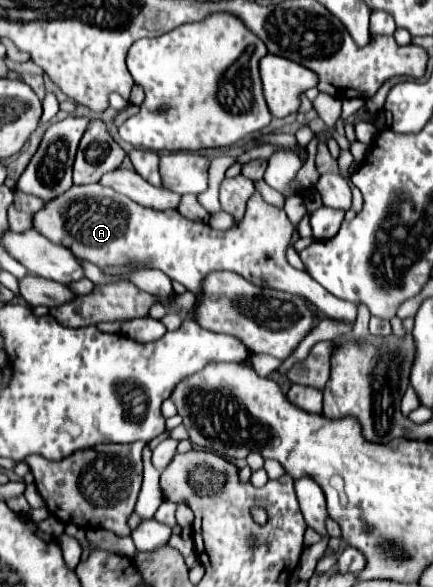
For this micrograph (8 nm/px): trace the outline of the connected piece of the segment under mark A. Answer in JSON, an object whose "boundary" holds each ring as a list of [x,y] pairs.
{"boundary":[[[100,183],[82,187],[74,185],[68,193],[52,199],[34,215],[34,229],[50,241],[68,247],[78,259],[86,259],[100,269],[120,265],[160,269],[172,281],[178,281],[188,291],[192,291],[196,295],[196,305],[204,295],[202,281],[208,273],[234,271],[252,281],[256,287],[288,291],[308,299],[328,319],[344,321],[350,325],[356,321],[354,303],[332,297],[332,293],[320,287],[312,277],[308,277],[308,273],[288,265],[284,251],[290,245],[294,225],[288,221],[284,209],[268,205],[258,191],[248,201],[244,221],[238,227],[222,233],[214,231],[210,225],[186,219],[176,209],[154,211],[136,205],[132,199]]]}

